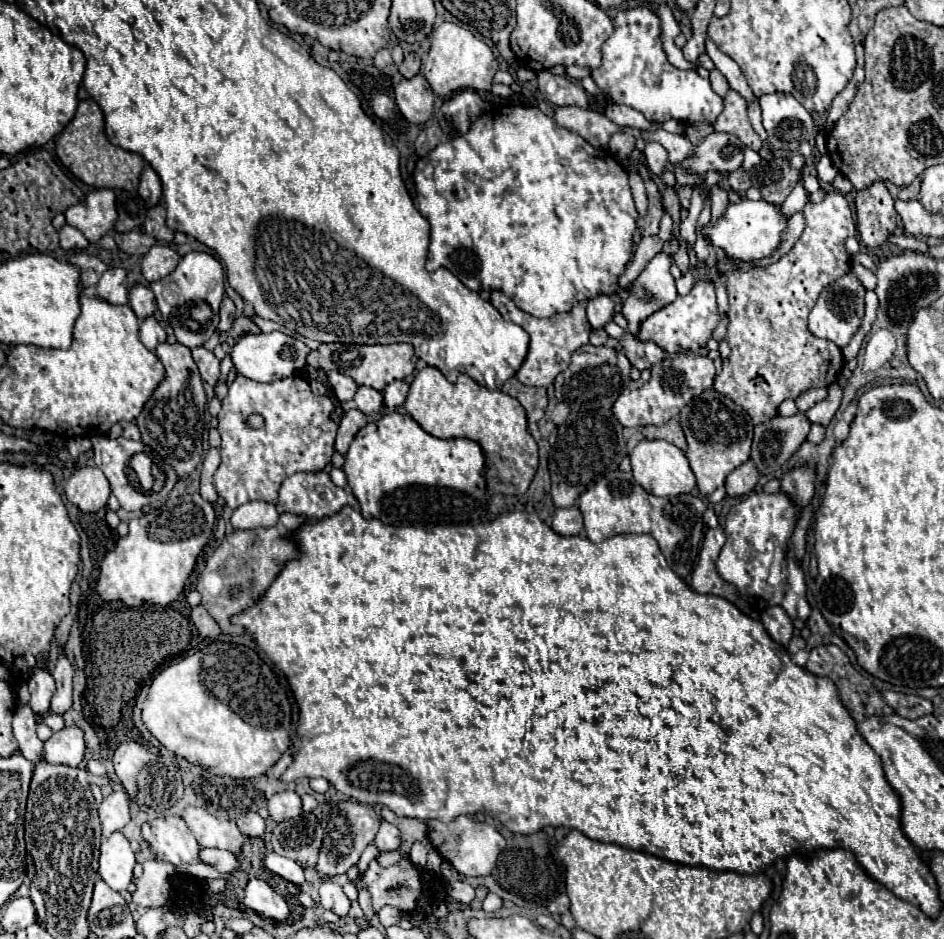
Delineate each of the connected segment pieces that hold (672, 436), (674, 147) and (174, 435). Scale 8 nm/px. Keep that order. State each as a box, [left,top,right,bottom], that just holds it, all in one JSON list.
[[642,418,686,450],[640,128,694,164],[136,342,206,480]]

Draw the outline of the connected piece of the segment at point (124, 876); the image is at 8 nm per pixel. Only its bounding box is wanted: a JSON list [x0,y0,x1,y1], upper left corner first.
[100,832,136,892]

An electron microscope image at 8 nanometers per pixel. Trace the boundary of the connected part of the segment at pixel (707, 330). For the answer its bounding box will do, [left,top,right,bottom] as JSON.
[636,280,720,354]

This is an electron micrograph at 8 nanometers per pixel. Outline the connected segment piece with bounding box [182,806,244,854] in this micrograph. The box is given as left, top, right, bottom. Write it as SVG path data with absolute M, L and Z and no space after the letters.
M188 806L184 810L182 818L186 820L190 832L194 834L194 838L198 840L200 846L222 848L222 850L230 850L234 854L240 852L240 848L244 844L244 834L238 830L236 822L224 820L224 818L208 812L206 808L198 808L198 806Z

